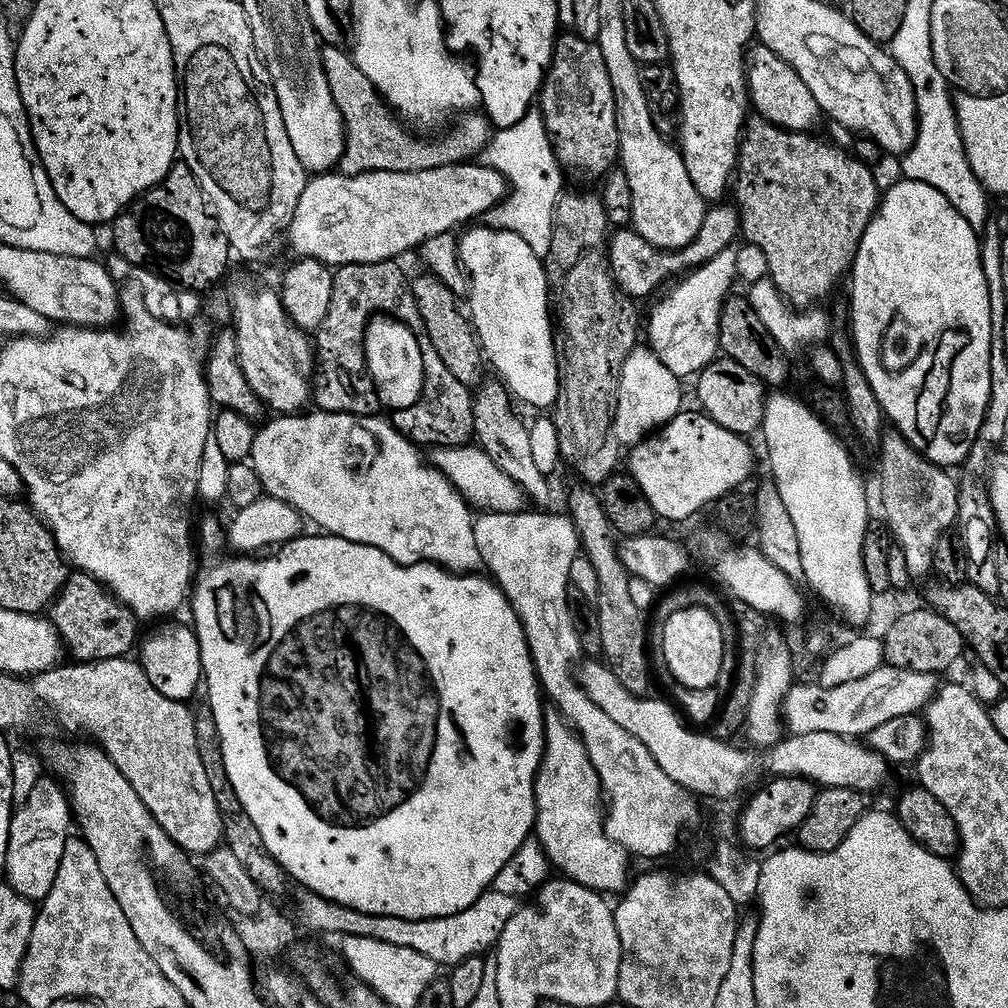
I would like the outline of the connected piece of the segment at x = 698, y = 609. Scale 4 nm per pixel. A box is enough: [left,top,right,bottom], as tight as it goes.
[659,606,724,688]

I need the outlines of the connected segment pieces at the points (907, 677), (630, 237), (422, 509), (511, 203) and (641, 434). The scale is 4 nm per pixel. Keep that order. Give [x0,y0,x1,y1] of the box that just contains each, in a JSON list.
[[782,666,938,738],[608,202,740,298],[250,411,481,574],[482,110,565,257],[612,344,682,446]]

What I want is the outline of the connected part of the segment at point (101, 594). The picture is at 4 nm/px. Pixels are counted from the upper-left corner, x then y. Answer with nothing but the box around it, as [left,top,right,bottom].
[50,570,138,662]

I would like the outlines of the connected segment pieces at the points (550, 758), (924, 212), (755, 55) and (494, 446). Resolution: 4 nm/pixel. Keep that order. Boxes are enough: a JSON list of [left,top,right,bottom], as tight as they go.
[[534,710,630,893],[850,179,994,466],[746,43,822,132],[472,378,549,506]]

